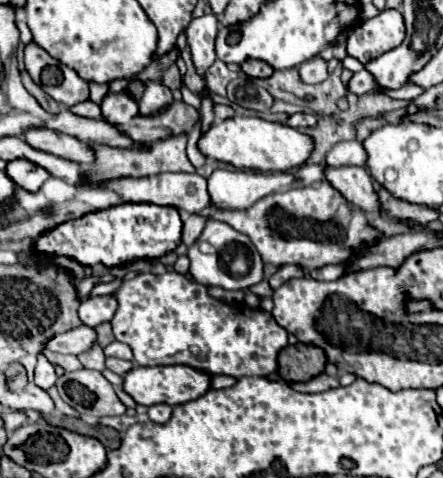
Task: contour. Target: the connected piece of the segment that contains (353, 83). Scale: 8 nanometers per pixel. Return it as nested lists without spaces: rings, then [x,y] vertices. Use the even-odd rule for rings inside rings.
[[[360,70],[360,72],[356,72],[356,74],[352,74],[352,78],[350,78],[350,82],[348,82],[348,90],[352,92],[352,94],[370,94],[370,92],[380,92],[380,90],[376,90],[376,82],[372,82],[372,74],[368,74],[366,70]]]

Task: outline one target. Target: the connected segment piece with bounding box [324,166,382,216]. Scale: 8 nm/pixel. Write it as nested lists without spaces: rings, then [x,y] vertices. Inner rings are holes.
[[[342,166],[342,168],[326,168],[324,176],[352,206],[362,208],[368,214],[380,214],[382,216],[382,206],[380,198],[374,192],[372,186],[372,176],[368,174],[366,168],[358,166]]]

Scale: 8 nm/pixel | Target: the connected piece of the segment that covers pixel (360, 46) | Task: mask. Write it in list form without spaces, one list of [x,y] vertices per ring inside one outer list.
[[[382,10],[378,16],[360,22],[348,36],[348,54],[362,64],[400,46],[404,40],[404,20],[398,10]]]

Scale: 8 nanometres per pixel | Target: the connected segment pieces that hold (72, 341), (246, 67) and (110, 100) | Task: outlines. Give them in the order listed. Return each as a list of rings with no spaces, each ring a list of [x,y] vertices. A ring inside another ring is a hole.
[[[78,326],[70,332],[56,334],[48,342],[48,350],[62,352],[62,354],[82,354],[88,352],[96,344],[96,330],[88,326]]]
[[[246,60],[242,64],[242,70],[252,78],[270,78],[274,72],[274,68],[264,60]]]
[[[120,92],[120,94],[108,94],[102,102],[102,116],[112,122],[112,124],[126,124],[130,118],[138,116],[138,106],[136,102],[130,98],[128,92]]]

